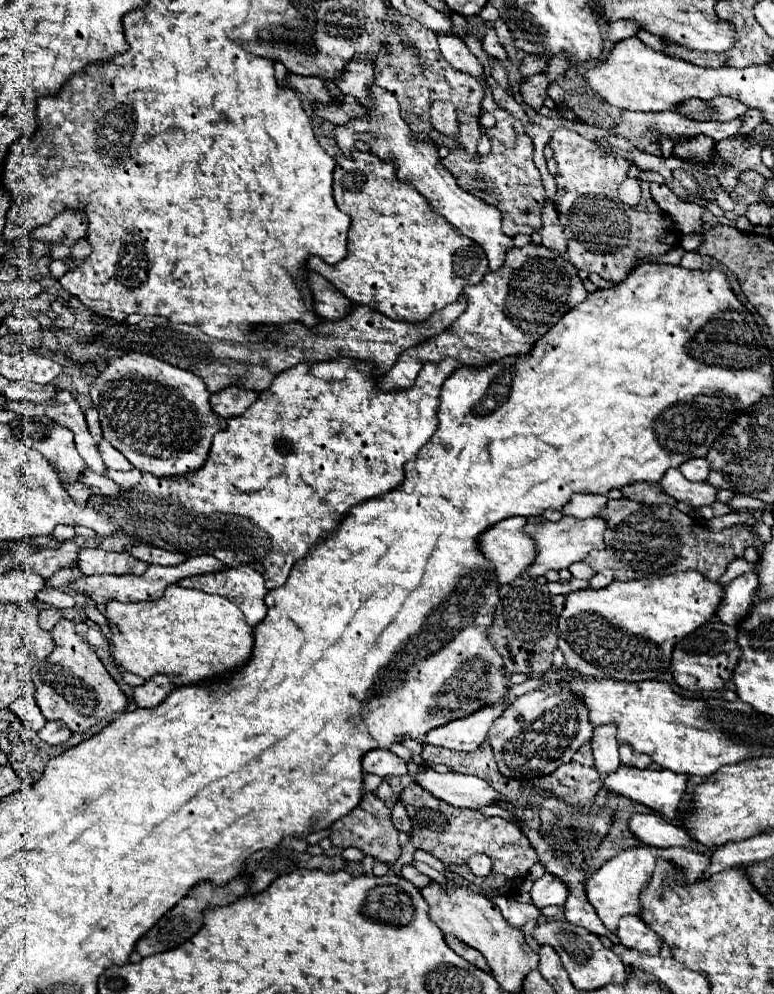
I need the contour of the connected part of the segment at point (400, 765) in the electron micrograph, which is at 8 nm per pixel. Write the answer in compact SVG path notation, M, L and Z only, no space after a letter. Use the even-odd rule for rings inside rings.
M373 749L363 757L363 771L389 779L395 775L405 775L407 763L401 757L393 755L389 749Z

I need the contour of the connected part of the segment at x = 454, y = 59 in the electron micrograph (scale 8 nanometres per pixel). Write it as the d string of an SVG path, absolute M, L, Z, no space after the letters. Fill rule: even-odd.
M437 33L437 41L439 41L439 49L443 53L443 57L459 71L465 71L469 75L473 75L475 79L479 79L481 83L485 83L485 75L483 75L483 67L479 63L479 59L467 49L467 45L463 43L463 39L459 35L453 33Z

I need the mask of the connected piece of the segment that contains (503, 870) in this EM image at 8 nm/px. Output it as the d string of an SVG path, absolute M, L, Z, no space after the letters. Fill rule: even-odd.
M415 781L403 789L399 799L413 821L411 843L415 845L415 849L429 851L445 867L455 867L455 871L461 871L463 877L475 881L487 893L487 897L511 895L523 883L529 869L539 861L529 839L515 823L509 823L501 817L485 817L481 811L473 809L449 807L445 801L429 795L429 791L425 791ZM473 853L483 853L491 859L493 869L487 877L475 877L473 873L467 873L467 859Z

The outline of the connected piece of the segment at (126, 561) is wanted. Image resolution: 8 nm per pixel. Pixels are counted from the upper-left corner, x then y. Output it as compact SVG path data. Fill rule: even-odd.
M81 549L77 567L83 575L99 575L99 573L143 575L149 565L141 563L127 551L109 553L103 549Z

